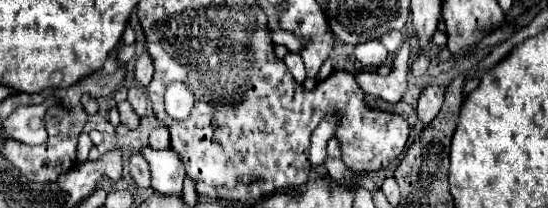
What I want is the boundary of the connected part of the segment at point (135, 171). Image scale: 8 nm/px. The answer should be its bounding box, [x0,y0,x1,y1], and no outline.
[129,153,151,189]

